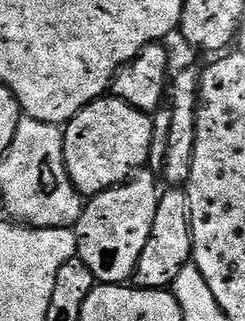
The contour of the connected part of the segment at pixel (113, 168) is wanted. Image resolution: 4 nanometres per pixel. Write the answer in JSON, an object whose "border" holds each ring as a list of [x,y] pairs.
{"border":[[[110,94],[89,102],[89,106],[82,108],[63,128],[65,166],[75,189],[85,198],[115,188],[136,172],[144,171],[149,146],[153,146],[151,116]]]}

